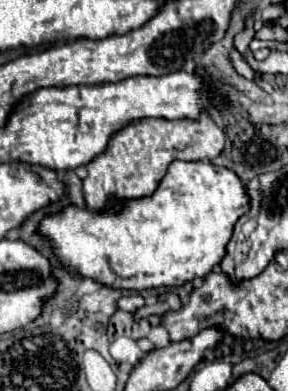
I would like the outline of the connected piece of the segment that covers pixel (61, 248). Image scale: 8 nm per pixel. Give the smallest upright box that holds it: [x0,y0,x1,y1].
[40,160,250,290]

